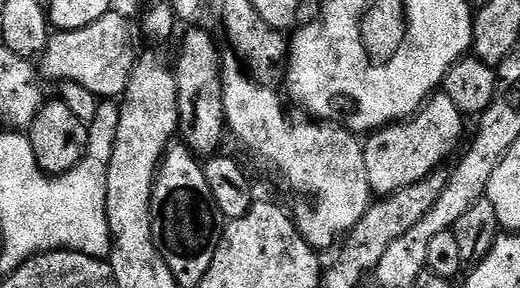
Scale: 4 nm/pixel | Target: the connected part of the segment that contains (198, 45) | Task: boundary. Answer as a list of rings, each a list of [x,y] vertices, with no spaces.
[[[191,28],[183,38],[183,47],[179,50],[179,59],[173,62],[175,79],[177,80],[177,108],[179,109],[179,134],[182,145],[191,149],[196,156],[214,156],[220,153],[219,145],[223,142],[223,134],[228,133],[225,104],[223,103],[223,76],[221,73],[221,49],[215,38],[207,30]]]

